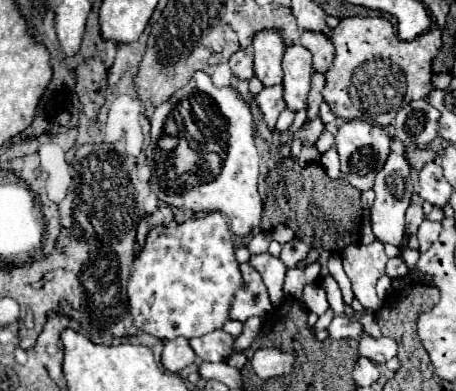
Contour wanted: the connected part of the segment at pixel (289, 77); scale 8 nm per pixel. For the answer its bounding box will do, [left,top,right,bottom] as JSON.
[283,45,311,111]

